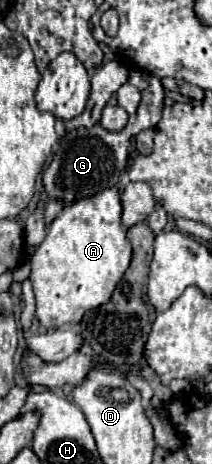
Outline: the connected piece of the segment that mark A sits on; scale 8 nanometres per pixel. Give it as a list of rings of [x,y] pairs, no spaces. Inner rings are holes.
[[[106,188],[96,196],[76,200],[54,218],[46,240],[36,248],[30,260],[30,280],[36,294],[36,318],[44,328],[76,324],[86,310],[110,300],[116,284],[130,266],[132,246],[126,240],[126,228],[120,222],[120,188]]]

